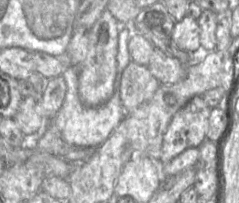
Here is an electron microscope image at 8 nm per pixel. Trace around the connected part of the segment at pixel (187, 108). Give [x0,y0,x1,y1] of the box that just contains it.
[161,95,211,164]

